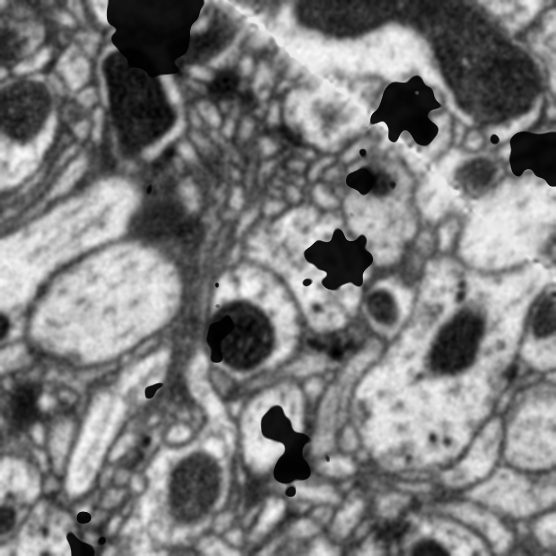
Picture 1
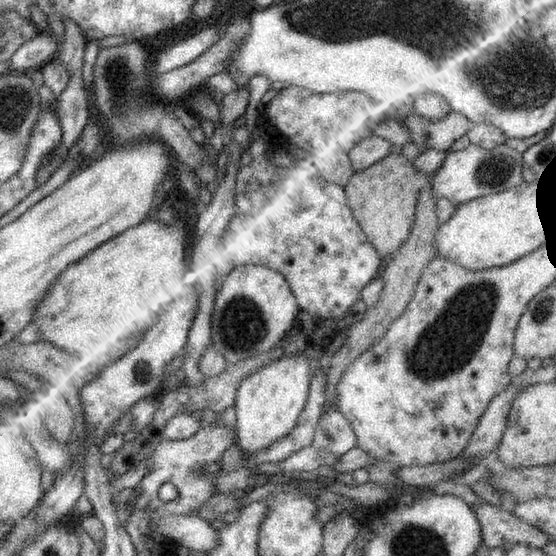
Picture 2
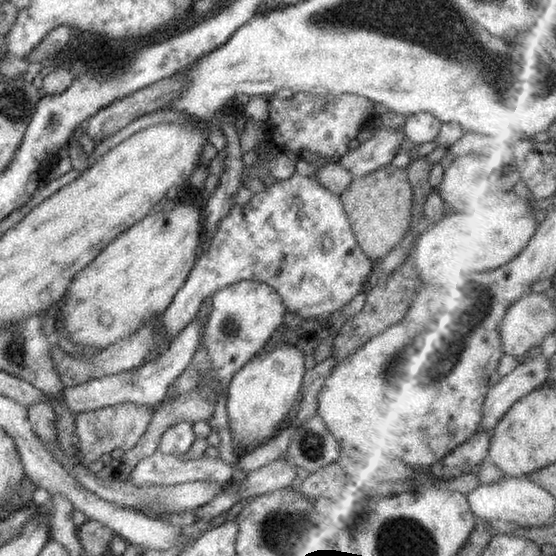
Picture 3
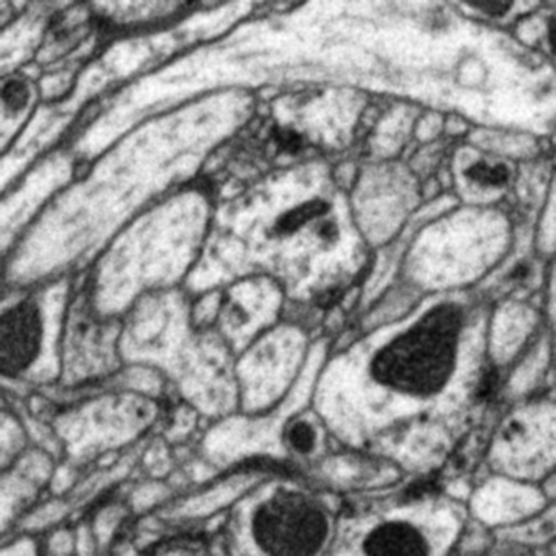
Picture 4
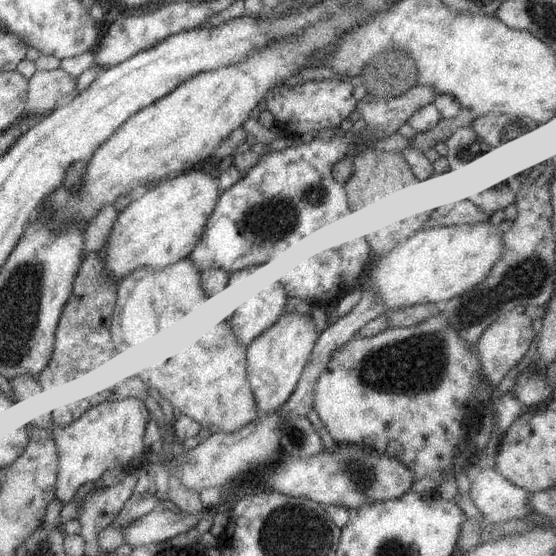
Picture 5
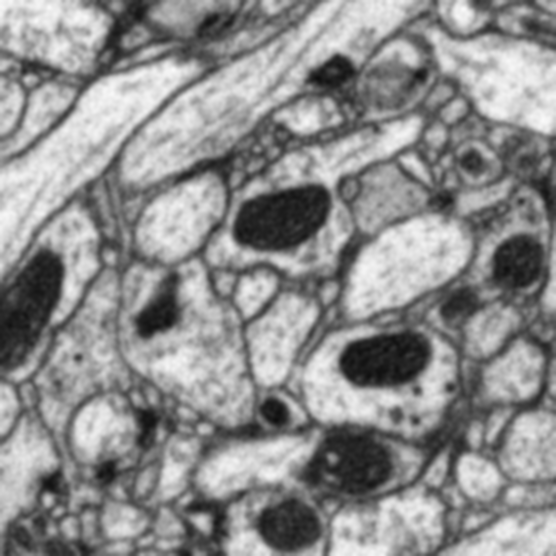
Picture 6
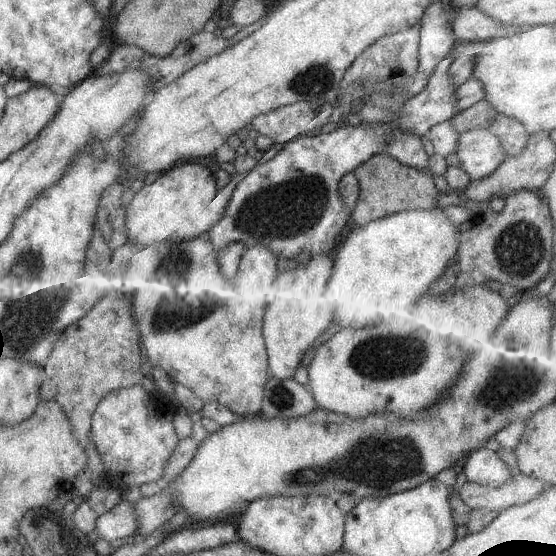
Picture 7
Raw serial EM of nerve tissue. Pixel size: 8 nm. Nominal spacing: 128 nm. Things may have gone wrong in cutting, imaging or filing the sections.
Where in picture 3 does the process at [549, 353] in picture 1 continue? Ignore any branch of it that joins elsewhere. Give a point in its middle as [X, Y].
[527, 321]

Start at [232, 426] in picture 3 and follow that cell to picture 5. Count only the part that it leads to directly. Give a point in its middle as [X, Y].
[274, 361]

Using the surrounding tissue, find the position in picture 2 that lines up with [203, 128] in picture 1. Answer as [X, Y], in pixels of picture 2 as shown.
[192, 128]

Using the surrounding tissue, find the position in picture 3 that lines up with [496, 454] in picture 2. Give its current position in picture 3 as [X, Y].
[493, 452]

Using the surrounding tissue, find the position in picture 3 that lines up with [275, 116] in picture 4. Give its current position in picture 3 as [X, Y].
[272, 122]

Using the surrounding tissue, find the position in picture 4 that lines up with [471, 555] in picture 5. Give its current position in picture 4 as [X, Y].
[467, 548]

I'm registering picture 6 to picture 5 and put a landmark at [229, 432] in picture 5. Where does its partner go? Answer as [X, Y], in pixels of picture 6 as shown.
[223, 421]

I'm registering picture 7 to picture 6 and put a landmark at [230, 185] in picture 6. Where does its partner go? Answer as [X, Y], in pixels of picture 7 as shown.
[212, 189]

